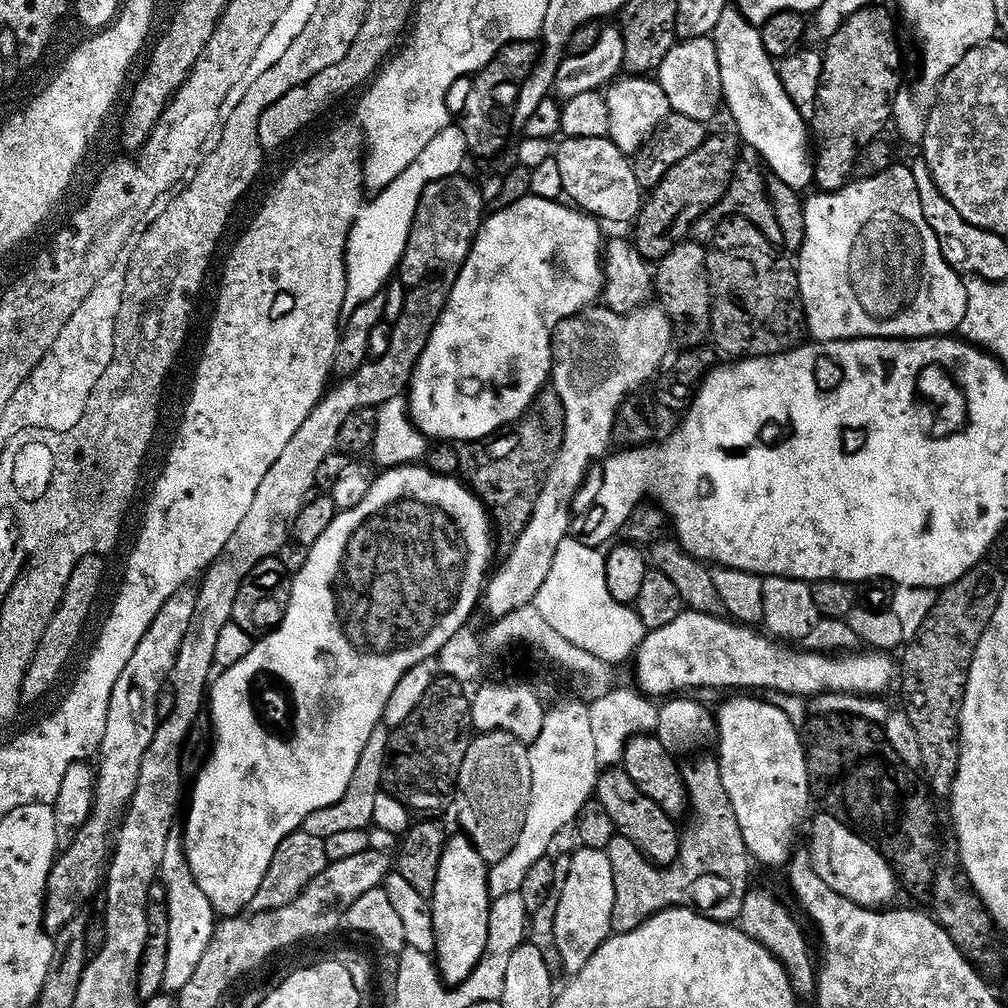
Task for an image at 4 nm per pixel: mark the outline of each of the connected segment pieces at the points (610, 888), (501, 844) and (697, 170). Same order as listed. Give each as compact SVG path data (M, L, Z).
M581 847L579 851L571 853L570 874L566 886L562 886L562 898L554 918L554 938L558 942L558 954L562 954L563 975L568 978L577 976L613 935L614 870L610 858L603 848Z
M502 731L477 735L466 750L466 762L462 762L454 813L460 819L459 831L472 841L485 864L502 862L514 850L516 840L522 838L531 793L529 745Z
M709 135L704 144L698 146L694 154L690 154L690 158L682 158L682 162L678 162L678 166L674 166L666 178L662 178L657 188L651 189L649 196L652 197L643 201L634 224L634 243L645 260L659 262L666 254L670 254L670 250L674 250L674 246L685 239L684 231L699 216L706 215L711 208L713 211L724 199L742 151L737 137L732 136Z

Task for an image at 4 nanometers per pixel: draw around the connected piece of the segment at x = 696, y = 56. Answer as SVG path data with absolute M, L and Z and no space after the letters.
M706 36L694 40L680 40L670 50L670 54L666 54L658 70L658 82L675 115L694 118L707 125L724 104L722 70L718 66L715 40Z

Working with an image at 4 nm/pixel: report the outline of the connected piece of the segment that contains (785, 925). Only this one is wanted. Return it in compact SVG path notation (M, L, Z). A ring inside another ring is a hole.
M749 891L747 898L742 902L740 911L739 927L752 940L758 941L779 964L786 970L790 978L790 986L796 991L797 997L808 998L816 995L816 978L818 964L812 960L812 948L804 937L798 921L792 917L792 912L780 900L775 900L768 892Z

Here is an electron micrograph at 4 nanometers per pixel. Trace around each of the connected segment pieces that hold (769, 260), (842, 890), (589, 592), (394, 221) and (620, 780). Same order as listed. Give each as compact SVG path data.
M740 216L724 218L719 221L716 233L712 236L712 244L707 245L708 257L706 266L708 267L708 281L712 284L712 331L711 339L715 347L721 353L729 352L732 358L751 358L753 356L777 356L779 352L789 352L791 348L799 348L806 336L806 321L804 319L804 303L800 297L800 278L799 275L779 256L777 245L774 245L761 234L749 220L743 220Z
M827 814L819 815L811 817L812 837L806 844L814 870L818 870L818 878L822 878L822 882L826 882L834 894L842 894L842 898L863 908L880 910L891 905L888 903L896 896L898 877L888 859L873 844L838 822L838 818Z
M575 538L562 541L558 554L554 554L554 566L550 566L550 574L546 582L542 582L542 590L538 590L534 603L538 614L542 614L566 642L574 642L574 646L580 646L586 654L594 654L594 658L602 658L602 662L619 666L635 657L646 629L635 607L618 603L610 594L605 557L601 549L582 546Z
M449 126L430 142L422 154L394 182L386 186L386 190L375 193L360 209L358 218L348 235L348 253L346 262L346 298L340 315L341 329L345 328L358 306L362 302L370 302L370 298L381 295L385 290L384 283L397 275L400 259L404 257L406 242L410 238L410 230L414 222L414 214L418 210L418 202L426 190L439 180L461 175L464 159L470 153L466 146L466 138L458 126Z
M623 767L604 768L601 771L596 783L595 799L606 806L606 814L610 814L617 833L634 842L634 846L638 846L645 858L657 866L667 866L676 861L680 853L681 837L678 828L676 832L677 821L650 798L646 798L646 794L634 786L630 774L626 774Z

